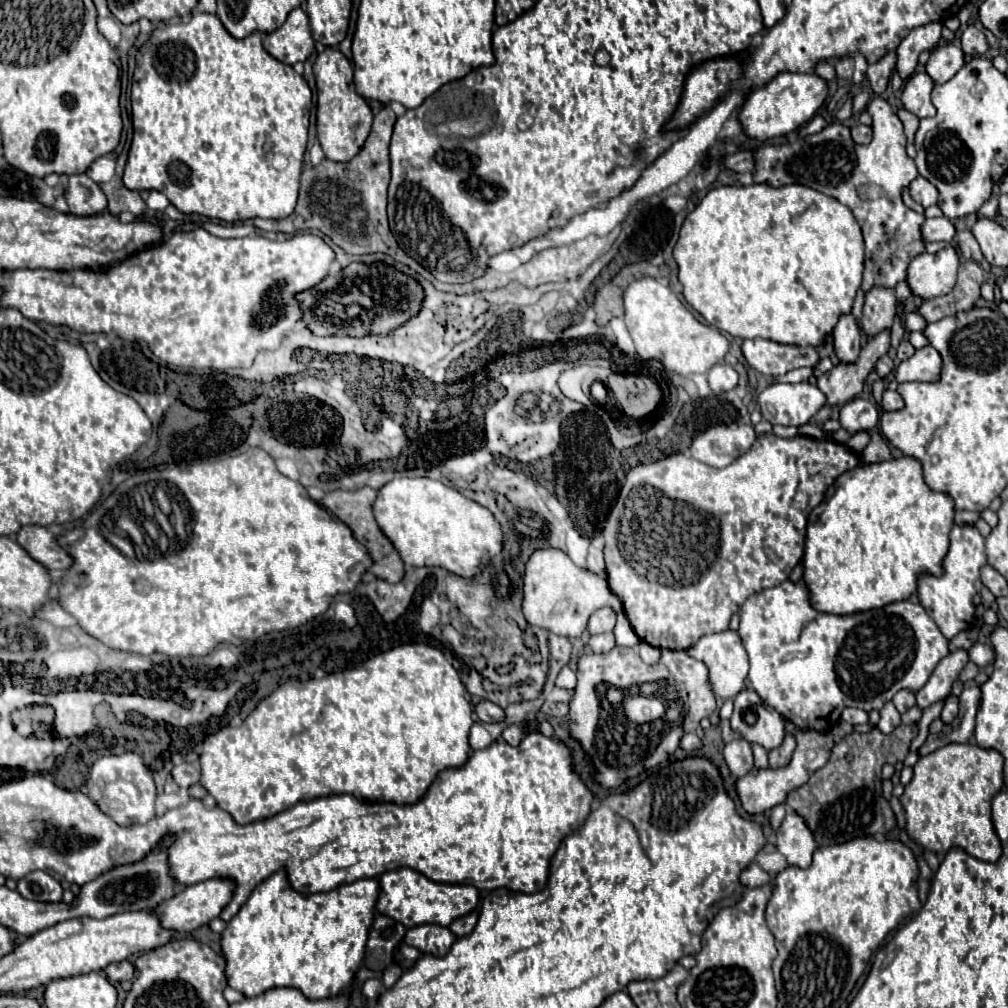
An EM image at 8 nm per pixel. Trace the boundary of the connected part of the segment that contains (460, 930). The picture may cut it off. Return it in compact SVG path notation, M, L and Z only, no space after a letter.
M471 911L471 913L455 919L455 921L449 925L449 931L451 931L455 937L465 937L465 935L469 935L469 933L473 931L475 923L477 923L477 915L479 915L477 911Z

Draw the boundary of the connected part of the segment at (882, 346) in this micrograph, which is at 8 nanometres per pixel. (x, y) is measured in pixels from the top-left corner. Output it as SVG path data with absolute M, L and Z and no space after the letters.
M879 331L861 349L855 363L839 363L817 379L817 387L827 395L829 405L843 405L863 391L863 381L875 361L887 353L891 331Z

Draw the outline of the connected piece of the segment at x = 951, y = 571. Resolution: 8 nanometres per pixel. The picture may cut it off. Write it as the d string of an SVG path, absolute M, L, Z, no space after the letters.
M955 525L951 529L951 547L943 559L943 575L935 577L929 573L921 573L917 579L917 597L925 611L933 617L941 633L951 639L959 631L965 631L975 621L975 605L973 595L979 593L979 569L987 563L985 557L985 539L973 525Z

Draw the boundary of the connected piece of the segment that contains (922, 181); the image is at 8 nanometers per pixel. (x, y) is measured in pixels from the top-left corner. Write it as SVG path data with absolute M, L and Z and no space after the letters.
M921 175L911 181L909 193L911 193L913 201L919 203L919 205L923 205L923 207L935 205L935 203L937 203L937 197L939 197L937 187L935 187L933 183L929 183L929 181L927 181L925 177L921 177Z

